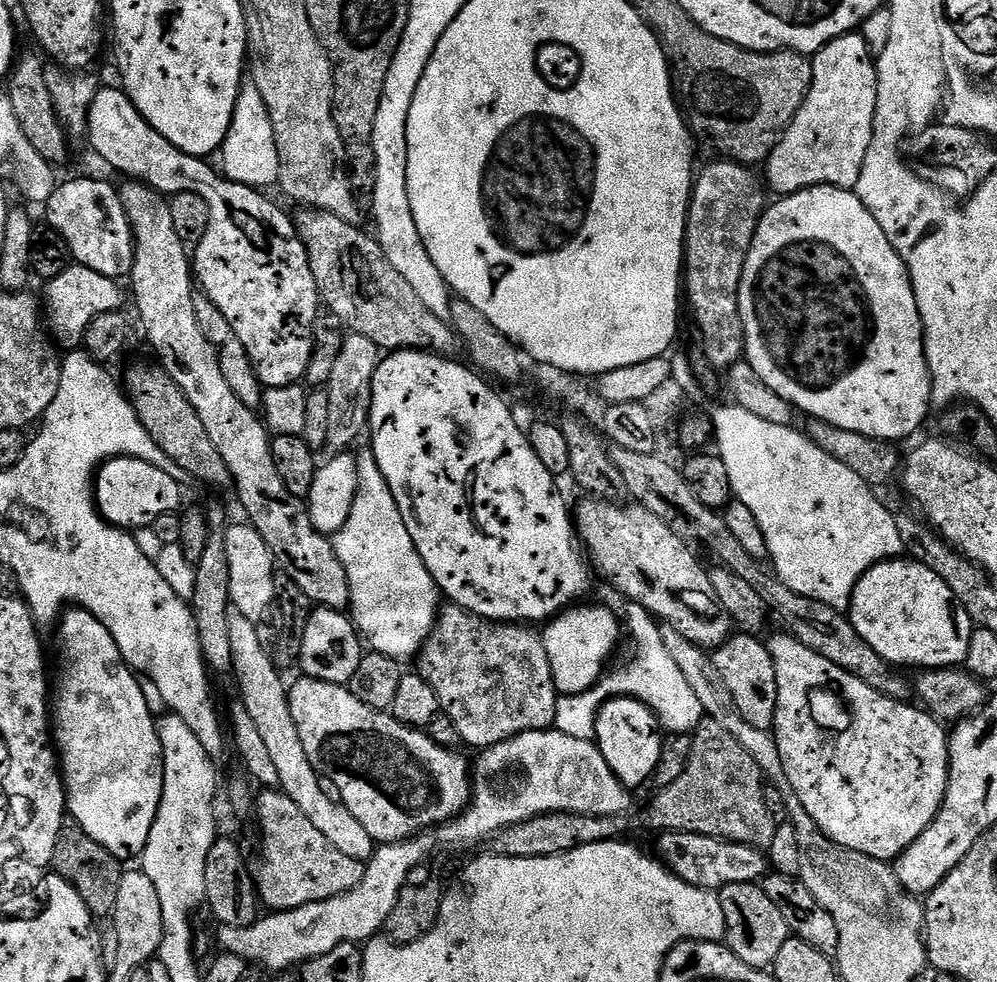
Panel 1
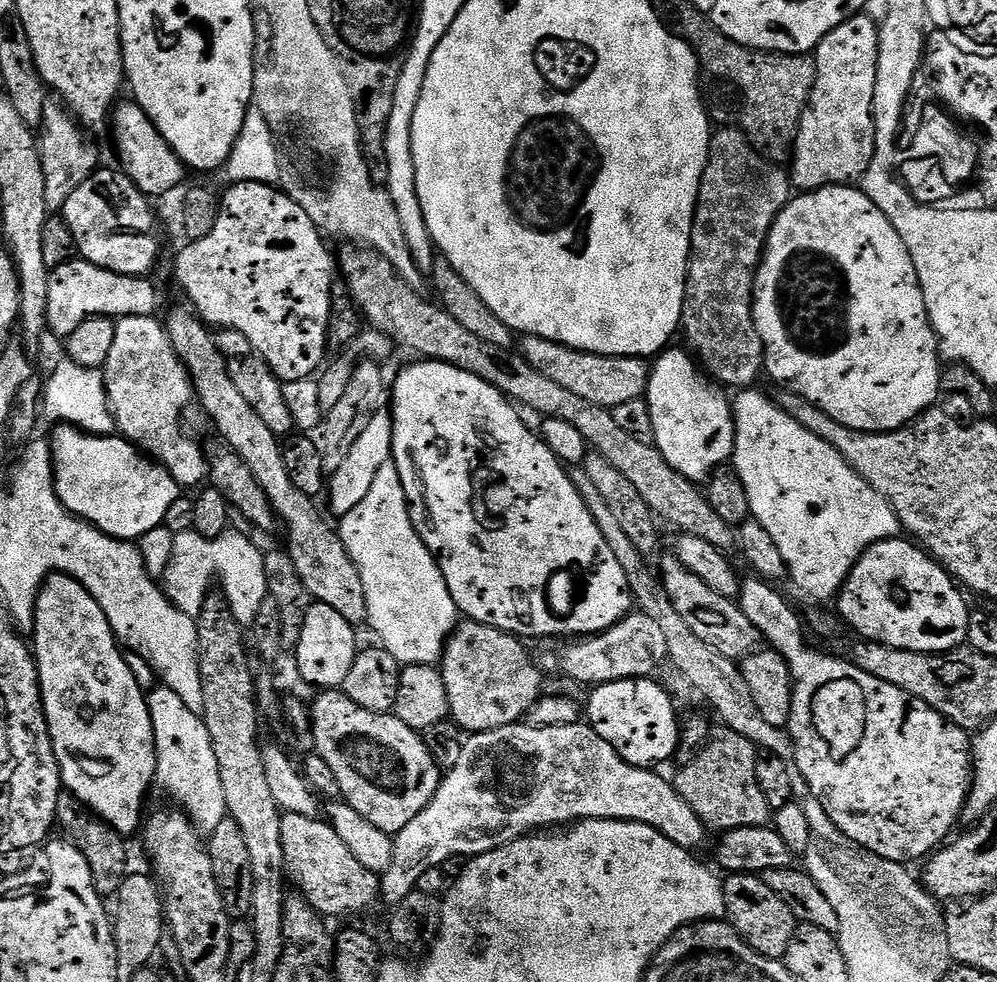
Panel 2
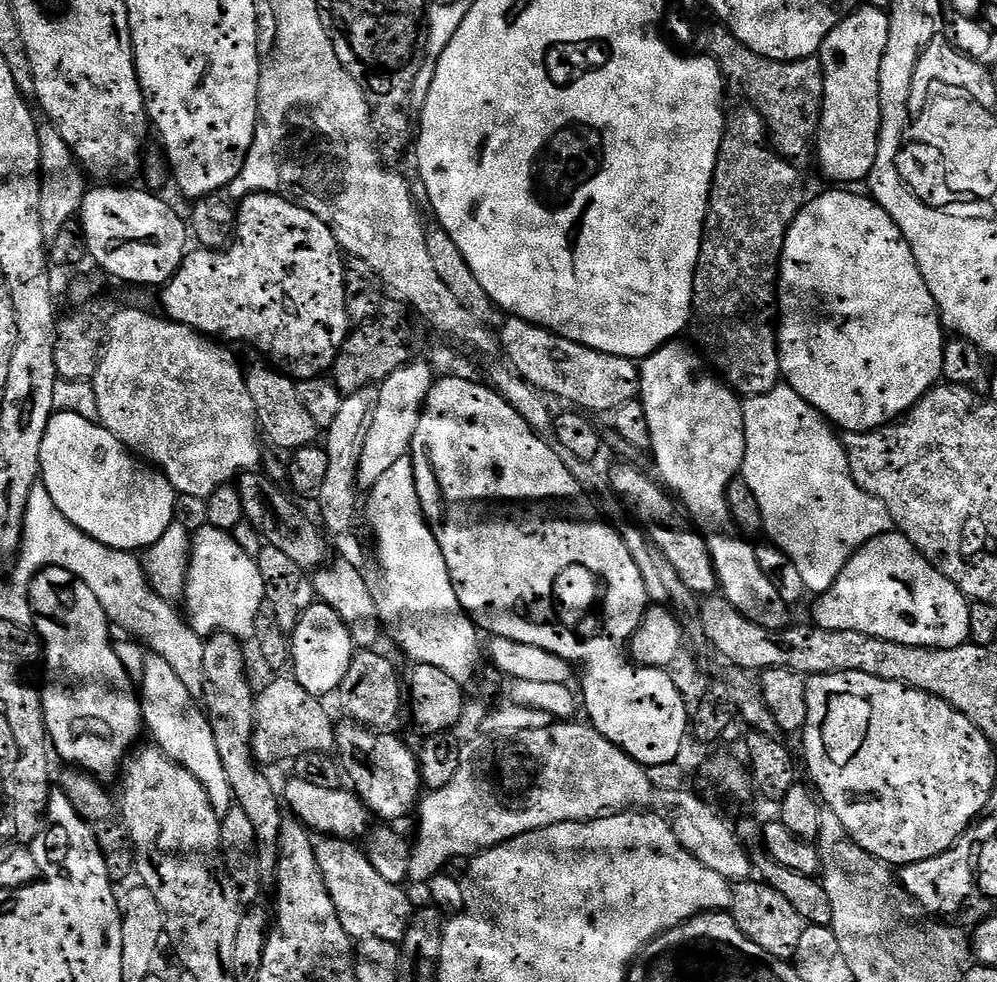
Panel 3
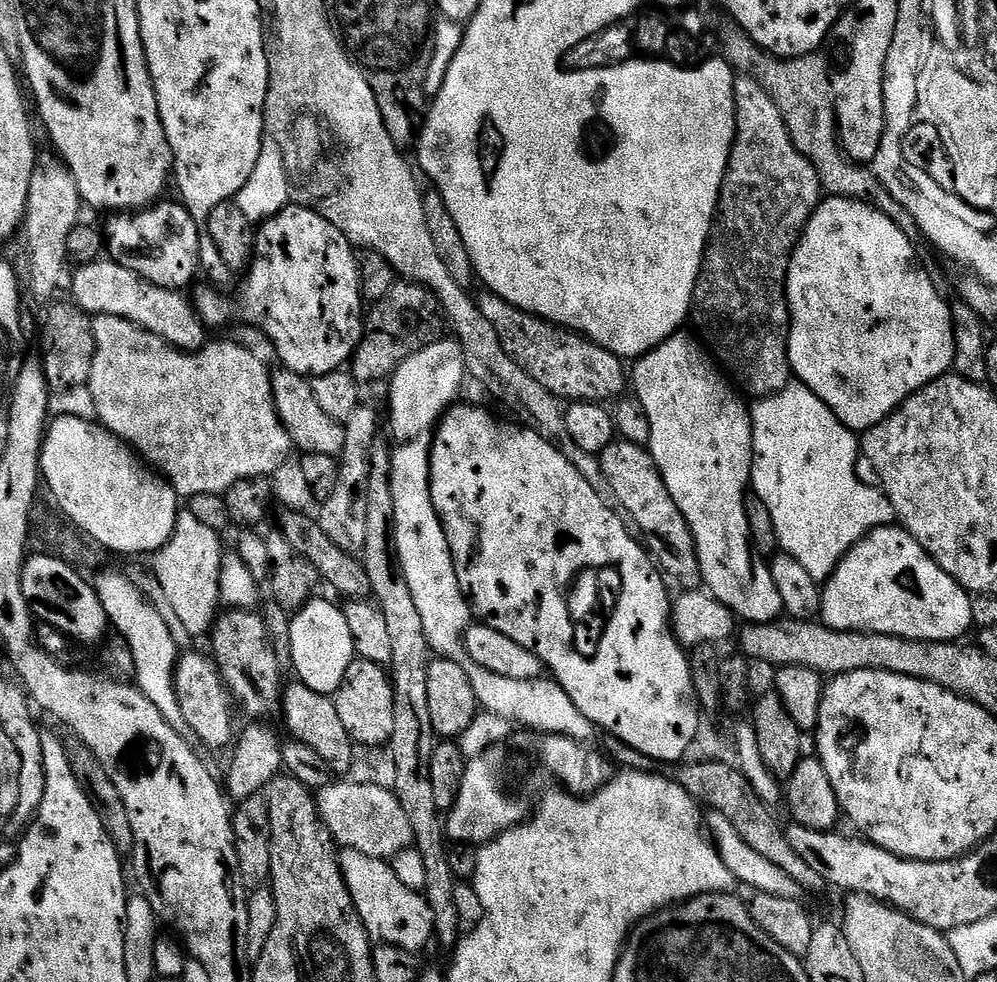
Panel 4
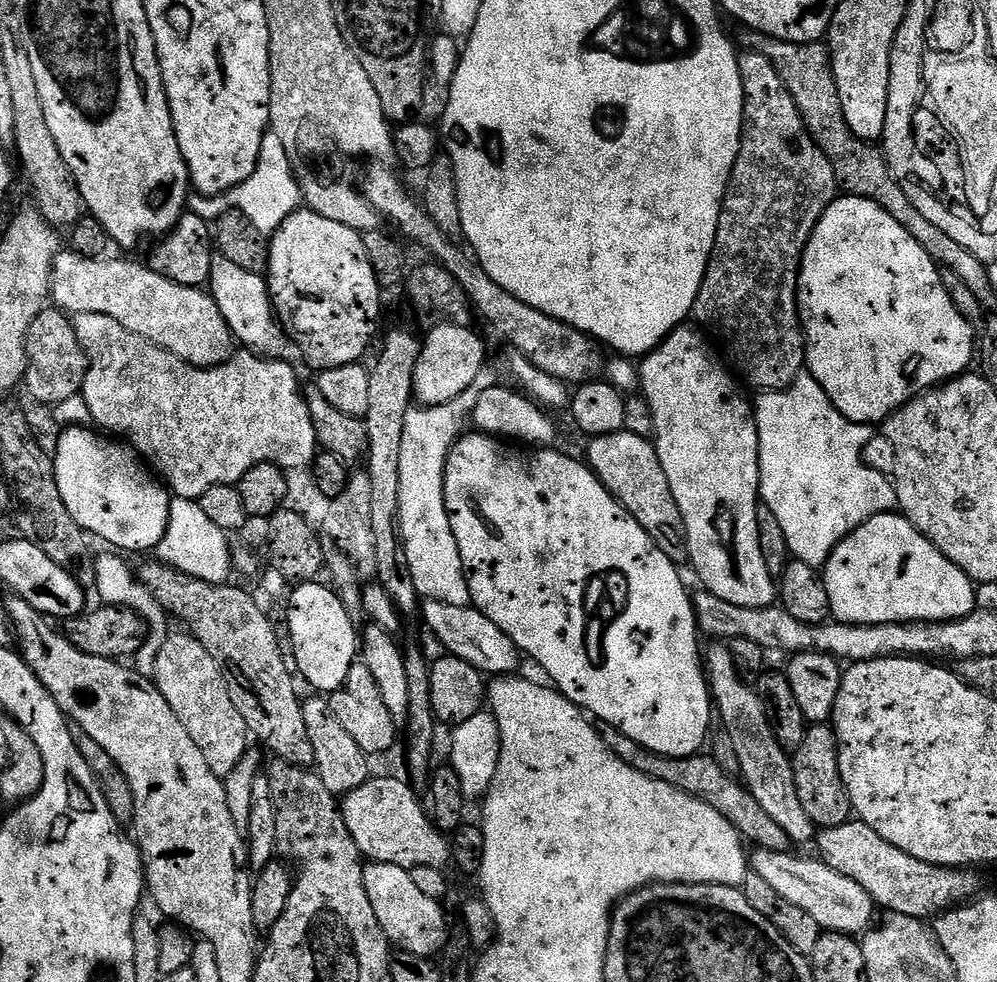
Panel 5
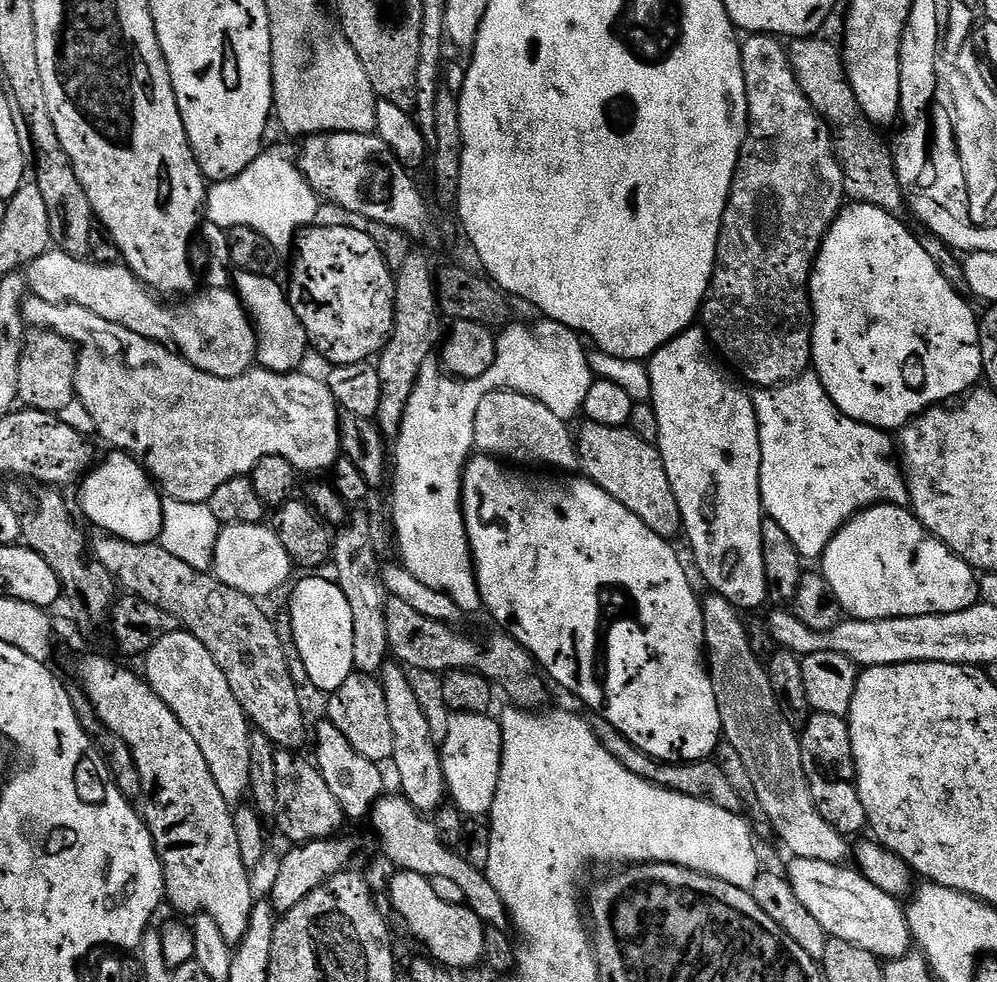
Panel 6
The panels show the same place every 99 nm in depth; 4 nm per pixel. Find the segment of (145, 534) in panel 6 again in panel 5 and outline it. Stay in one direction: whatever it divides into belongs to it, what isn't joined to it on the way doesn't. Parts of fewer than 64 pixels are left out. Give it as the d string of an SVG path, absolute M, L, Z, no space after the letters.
M68 426L61 431L64 433L56 440L56 450L54 449L56 480L66 509L73 515L80 528L92 536L96 535L100 540L105 540L108 543L105 545L113 549L123 550L125 553L144 552L147 548L148 551L155 549L166 534L169 489L145 467L141 457L131 447L103 435L95 436L92 430L88 426Z

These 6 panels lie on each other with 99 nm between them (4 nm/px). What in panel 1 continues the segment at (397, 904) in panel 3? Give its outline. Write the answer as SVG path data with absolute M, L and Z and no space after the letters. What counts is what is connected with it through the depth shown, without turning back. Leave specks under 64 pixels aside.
M264 790L255 797L254 816L260 819L260 865L255 865L254 879L259 899L265 909L285 912L298 906L306 906L310 902L318 902L326 898L334 898L346 890L354 890L358 882L362 882L365 865L361 861L349 858L330 846L328 839L312 825L310 818L294 806L294 802L279 790Z

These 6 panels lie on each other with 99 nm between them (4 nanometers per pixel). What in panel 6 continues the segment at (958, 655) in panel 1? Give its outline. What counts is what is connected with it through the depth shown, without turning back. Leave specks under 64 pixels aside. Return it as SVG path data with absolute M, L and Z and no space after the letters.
M876 504L856 513L834 534L822 557L822 575L830 582L834 598L853 620L893 620L926 614L954 614L978 600L978 576L966 561L927 532L916 513L893 504Z

